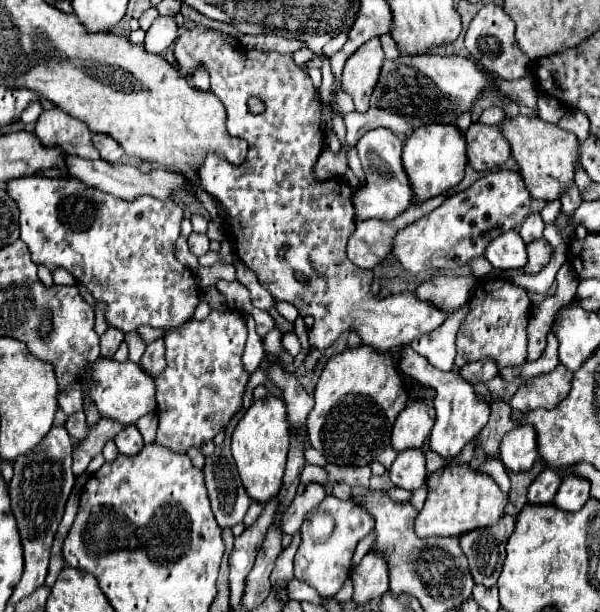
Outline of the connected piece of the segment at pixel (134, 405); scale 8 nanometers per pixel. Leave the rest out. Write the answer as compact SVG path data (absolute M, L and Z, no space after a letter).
M98 359L86 367L86 377L92 379L88 387L88 399L96 405L98 413L102 417L114 419L122 425L134 425L142 415L148 415L156 409L156 389L154 379L146 375L138 363L132 361L110 361L110 359Z

